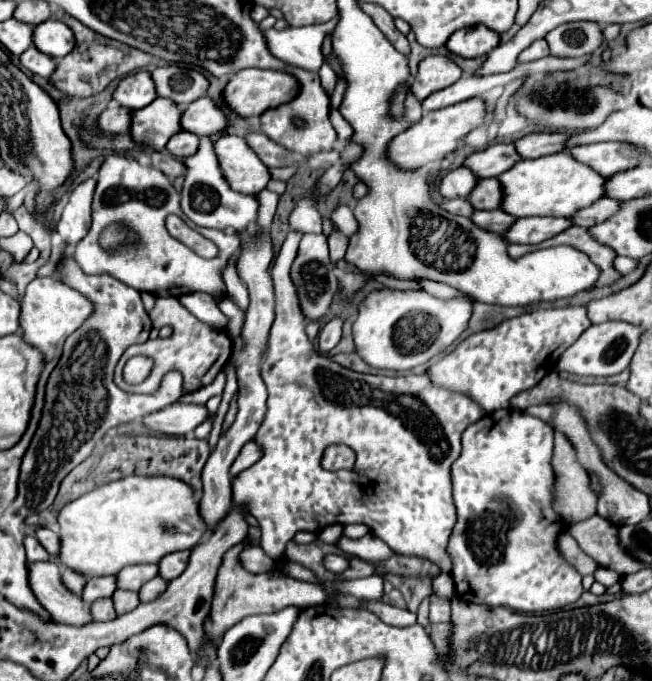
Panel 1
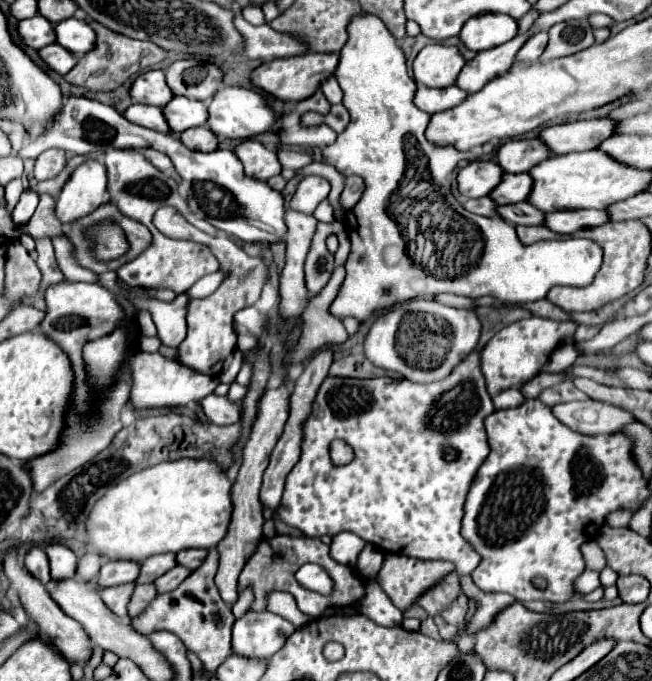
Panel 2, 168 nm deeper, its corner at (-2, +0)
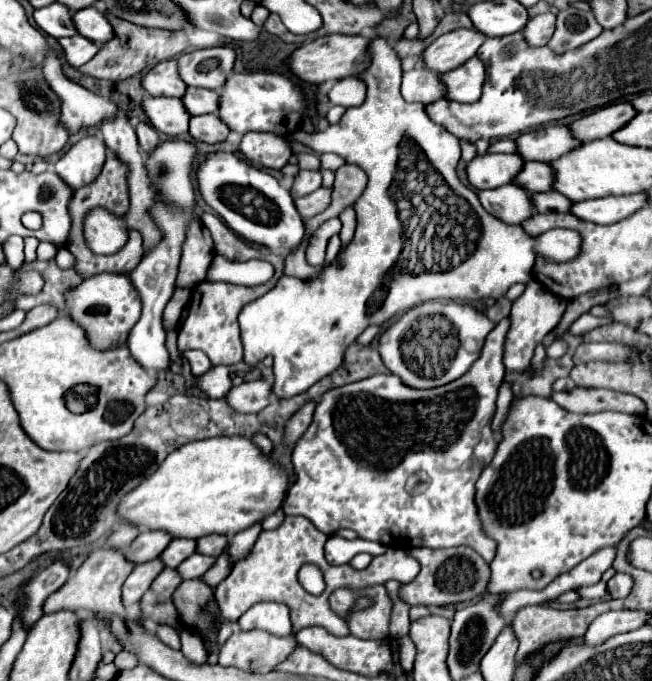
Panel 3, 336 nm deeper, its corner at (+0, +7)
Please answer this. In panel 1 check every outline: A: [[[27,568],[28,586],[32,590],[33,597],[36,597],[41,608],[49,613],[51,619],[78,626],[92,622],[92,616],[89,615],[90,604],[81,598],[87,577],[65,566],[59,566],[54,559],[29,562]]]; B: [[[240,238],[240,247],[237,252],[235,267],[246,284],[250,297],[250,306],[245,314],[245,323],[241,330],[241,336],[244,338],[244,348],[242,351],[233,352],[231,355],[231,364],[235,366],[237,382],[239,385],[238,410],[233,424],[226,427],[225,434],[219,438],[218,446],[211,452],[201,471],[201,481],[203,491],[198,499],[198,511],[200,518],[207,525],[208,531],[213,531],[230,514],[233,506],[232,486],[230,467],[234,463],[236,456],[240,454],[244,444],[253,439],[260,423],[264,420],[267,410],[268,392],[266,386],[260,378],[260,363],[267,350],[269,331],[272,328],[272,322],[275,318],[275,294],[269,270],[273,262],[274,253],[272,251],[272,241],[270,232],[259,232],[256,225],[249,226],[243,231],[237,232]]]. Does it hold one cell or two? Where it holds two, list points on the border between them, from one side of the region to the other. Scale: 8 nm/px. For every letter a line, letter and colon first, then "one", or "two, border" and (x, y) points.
A: two, border (61, 566), (61, 582), (71, 592), (80, 596)
B: one

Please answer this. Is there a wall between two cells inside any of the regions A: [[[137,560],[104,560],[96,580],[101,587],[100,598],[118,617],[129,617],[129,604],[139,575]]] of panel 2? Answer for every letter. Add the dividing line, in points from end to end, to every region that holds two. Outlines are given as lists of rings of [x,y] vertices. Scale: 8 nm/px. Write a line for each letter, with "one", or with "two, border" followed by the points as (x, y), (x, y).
A: two, border (136, 582), (123, 582), (101, 588)

